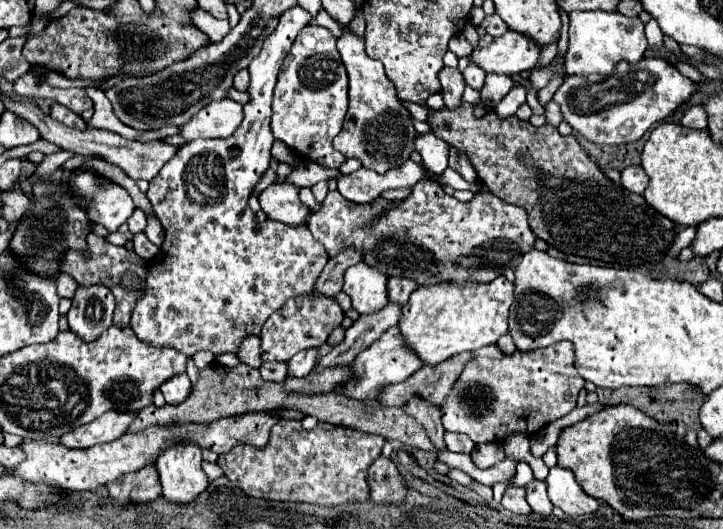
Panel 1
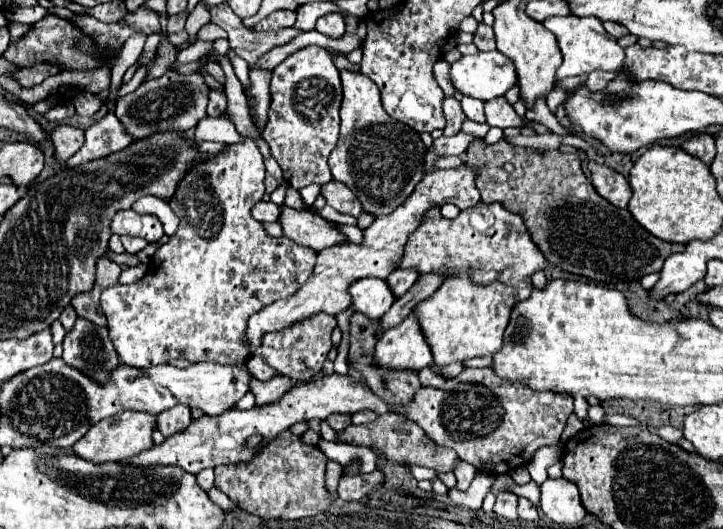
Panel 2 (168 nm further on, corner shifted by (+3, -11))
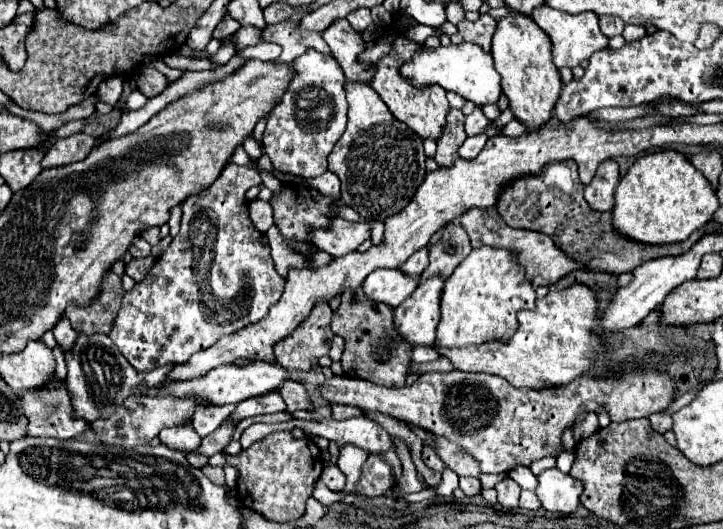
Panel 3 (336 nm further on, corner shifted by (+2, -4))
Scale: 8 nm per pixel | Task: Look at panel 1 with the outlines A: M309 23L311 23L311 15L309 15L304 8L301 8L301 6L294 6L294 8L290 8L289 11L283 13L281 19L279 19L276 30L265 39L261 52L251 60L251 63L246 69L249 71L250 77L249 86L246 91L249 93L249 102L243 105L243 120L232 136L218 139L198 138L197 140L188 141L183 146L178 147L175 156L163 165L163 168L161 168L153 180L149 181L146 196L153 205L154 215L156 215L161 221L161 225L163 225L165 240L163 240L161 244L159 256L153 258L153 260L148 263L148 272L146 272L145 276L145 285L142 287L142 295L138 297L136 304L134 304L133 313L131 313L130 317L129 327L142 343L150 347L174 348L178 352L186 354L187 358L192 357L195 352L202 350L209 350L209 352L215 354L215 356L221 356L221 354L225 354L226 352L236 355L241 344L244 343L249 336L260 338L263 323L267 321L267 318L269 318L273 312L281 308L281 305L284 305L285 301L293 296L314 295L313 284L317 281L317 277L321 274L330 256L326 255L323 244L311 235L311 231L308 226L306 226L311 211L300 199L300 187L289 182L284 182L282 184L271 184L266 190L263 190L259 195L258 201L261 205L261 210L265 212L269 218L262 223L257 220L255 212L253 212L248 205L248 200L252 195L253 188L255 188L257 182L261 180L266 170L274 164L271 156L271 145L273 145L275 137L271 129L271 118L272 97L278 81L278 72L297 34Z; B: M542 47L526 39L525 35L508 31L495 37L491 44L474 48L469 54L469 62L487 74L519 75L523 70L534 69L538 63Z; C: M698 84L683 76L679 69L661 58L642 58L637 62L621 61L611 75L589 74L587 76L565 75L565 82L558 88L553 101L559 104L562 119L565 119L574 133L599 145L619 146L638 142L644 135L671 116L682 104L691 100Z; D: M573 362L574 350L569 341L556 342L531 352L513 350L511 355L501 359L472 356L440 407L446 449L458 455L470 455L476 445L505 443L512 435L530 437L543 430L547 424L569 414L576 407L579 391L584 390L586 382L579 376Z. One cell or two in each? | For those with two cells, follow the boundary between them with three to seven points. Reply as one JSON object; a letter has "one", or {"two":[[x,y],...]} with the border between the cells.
{"A":{"two":[[268,219],[290,226],[305,226]]},"B":"one","C":"one","D":{"two":[[445,432],[451,431],[465,434],[476,444]]}}

